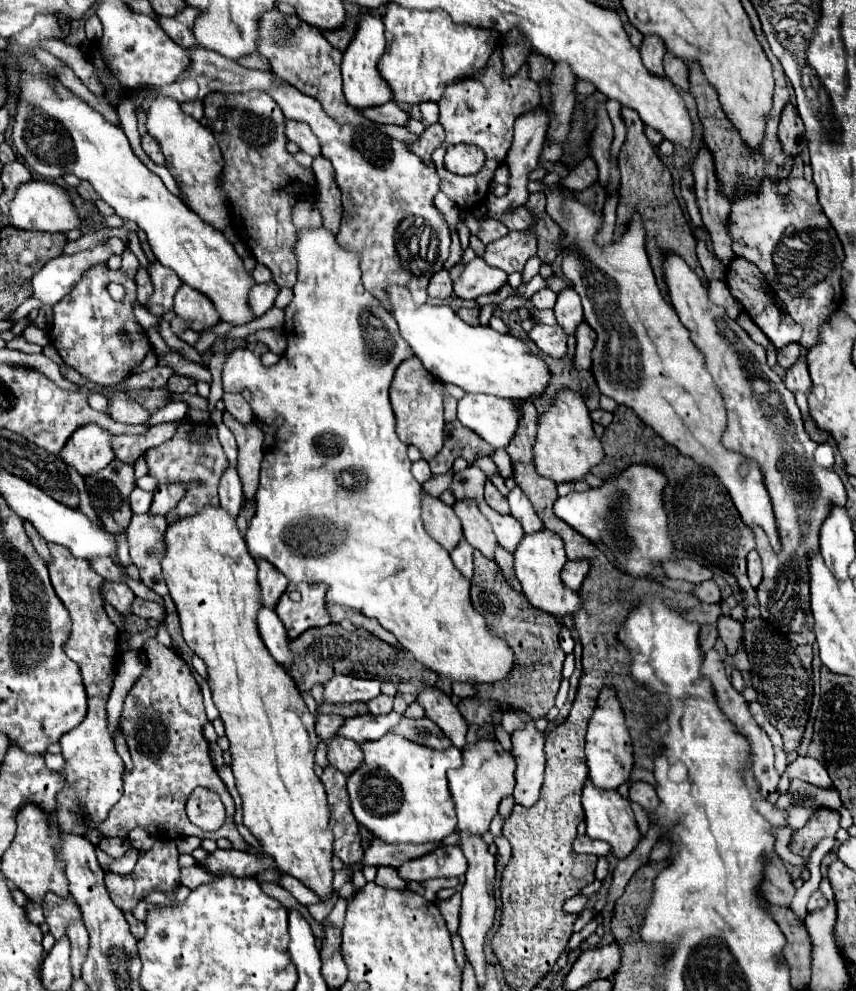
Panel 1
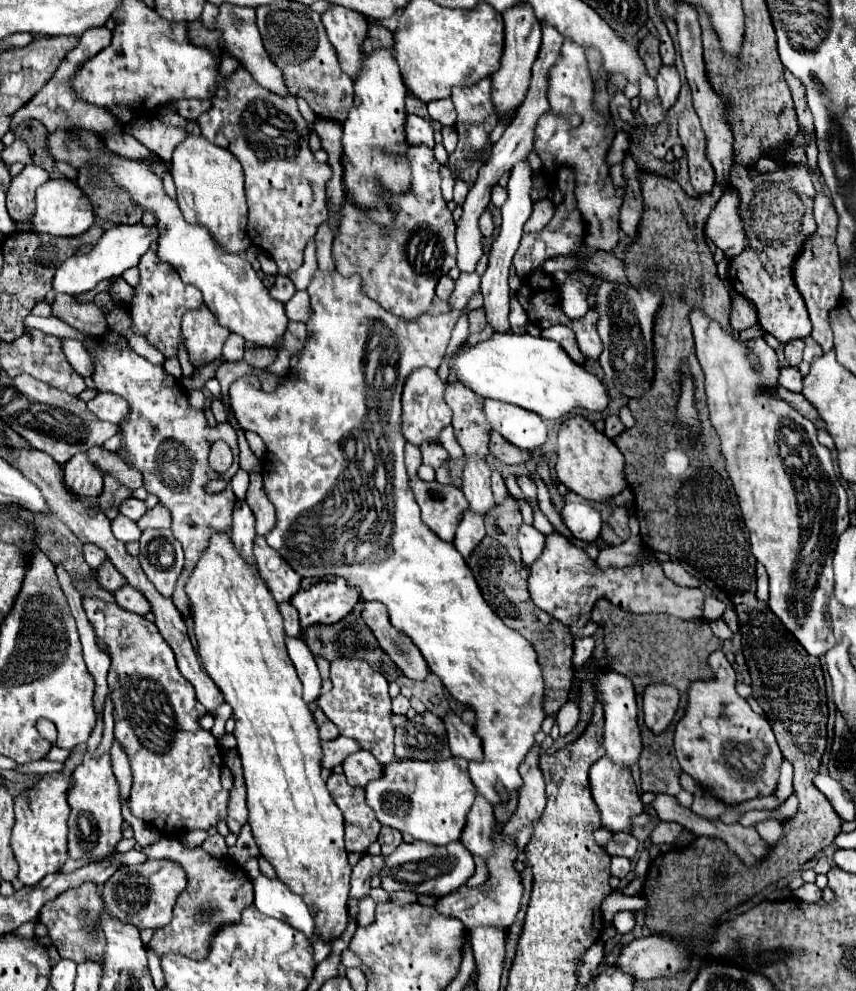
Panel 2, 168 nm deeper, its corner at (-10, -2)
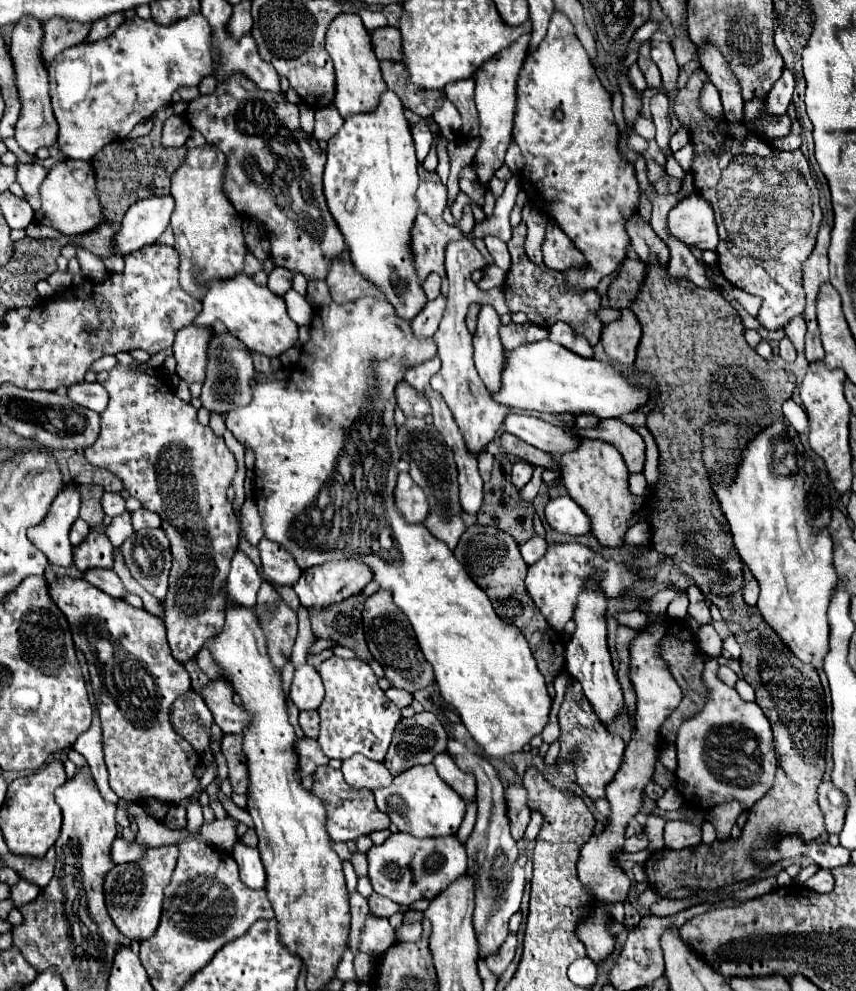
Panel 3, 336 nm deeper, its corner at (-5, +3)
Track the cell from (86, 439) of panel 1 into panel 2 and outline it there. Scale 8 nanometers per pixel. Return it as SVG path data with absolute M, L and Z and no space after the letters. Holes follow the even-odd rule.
M76 454L64 468L64 480L68 490L76 496L100 496L102 472L88 462L86 454Z

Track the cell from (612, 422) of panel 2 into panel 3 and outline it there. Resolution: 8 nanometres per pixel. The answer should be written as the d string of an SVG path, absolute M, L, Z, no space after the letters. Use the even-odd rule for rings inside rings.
M601 419L601 423L595 429L585 429L583 435L591 437L591 439L603 439L603 441L615 445L621 451L621 455L627 463L627 469L631 473L643 473L645 443L641 439L641 435L627 423L623 423L619 419Z

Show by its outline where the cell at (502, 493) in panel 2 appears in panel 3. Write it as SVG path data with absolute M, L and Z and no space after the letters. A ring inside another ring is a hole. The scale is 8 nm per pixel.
M487 451L483 455L479 455L479 473L483 477L483 481L487 483L491 477L491 469L493 469L493 455L489 455Z

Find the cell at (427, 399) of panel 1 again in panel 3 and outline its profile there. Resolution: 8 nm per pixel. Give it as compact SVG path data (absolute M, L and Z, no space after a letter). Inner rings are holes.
M407 381L397 383L395 397L397 397L397 407L401 407L405 417L425 419L427 415L431 415L431 405L427 397L421 391L413 389L413 385L409 385Z

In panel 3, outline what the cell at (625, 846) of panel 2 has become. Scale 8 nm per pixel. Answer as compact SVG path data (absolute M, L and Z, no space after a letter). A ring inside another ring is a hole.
M641 833L641 835L633 835L633 837L627 837L625 839L625 845L623 845L623 851L629 851L629 853L635 853L635 851L641 851L647 847L647 837Z

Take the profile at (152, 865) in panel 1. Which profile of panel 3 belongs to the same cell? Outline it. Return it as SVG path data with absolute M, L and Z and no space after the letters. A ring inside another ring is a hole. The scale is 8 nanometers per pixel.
M165 845L165 847L149 849L139 861L115 865L105 875L105 881L103 881L105 905L113 923L125 937L145 941L151 933L155 933L161 917L163 889L171 881L175 861L177 861L175 845Z

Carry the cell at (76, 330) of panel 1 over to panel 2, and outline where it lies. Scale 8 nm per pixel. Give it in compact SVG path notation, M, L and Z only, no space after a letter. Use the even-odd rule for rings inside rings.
M102 342L96 350L96 370L94 370L94 382L100 392L112 392L128 400L130 412L124 422L120 422L120 434L122 444L118 448L118 454L126 460L126 464L134 466L144 476L144 488L148 494L158 496L160 504L170 510L172 514L172 532L176 540L182 544L186 560L184 570L180 574L180 580L176 580L176 590L172 594L174 606L180 610L184 618L192 616L188 594L184 592L184 586L188 582L188 576L192 574L200 554L206 550L208 540L214 532L230 534L232 530L232 506L236 504L236 496L232 488L228 486L222 490L222 494L208 494L206 484L214 478L230 480L238 466L238 442L236 432L228 422L218 424L210 428L206 424L204 412L194 410L188 404L188 394L182 392L182 386L176 378L166 374L162 366L150 364L146 358L138 356L134 350L114 350L108 342ZM224 440L232 448L234 464L228 472L220 474L210 468L208 464L208 452L212 442Z

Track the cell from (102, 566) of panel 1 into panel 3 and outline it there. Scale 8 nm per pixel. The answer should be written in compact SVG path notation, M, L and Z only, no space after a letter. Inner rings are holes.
M77 519L75 525L71 527L71 545L73 547L81 545L87 539L87 535L89 535L89 525L83 519Z

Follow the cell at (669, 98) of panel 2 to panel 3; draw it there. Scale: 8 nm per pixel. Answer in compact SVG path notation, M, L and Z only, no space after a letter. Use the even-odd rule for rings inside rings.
M657 91L651 99L651 115L653 115L653 123L657 127L657 135L655 141L659 143L663 153L669 153L669 97L663 91Z

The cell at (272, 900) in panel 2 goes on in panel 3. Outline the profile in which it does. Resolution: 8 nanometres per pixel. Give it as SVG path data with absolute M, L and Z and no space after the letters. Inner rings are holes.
M239 843L233 851L233 857L239 865L239 871L241 871L241 881L253 889L253 891L265 891L267 887L267 881L265 881L265 869L263 869L263 863L261 863L261 857L259 857L259 851L257 849L251 849L243 843Z

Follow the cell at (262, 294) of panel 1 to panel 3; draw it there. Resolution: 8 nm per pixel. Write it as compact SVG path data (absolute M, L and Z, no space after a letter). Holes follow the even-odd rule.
M275 267L271 273L269 273L269 289L275 293L275 295L285 295L289 289L291 289L291 279L293 279L293 273L285 267Z

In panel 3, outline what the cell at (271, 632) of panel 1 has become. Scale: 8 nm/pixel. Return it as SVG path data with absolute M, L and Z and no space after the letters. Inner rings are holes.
M301 665L295 669L289 697L297 709L317 709L323 701L325 689L319 673L311 665Z

